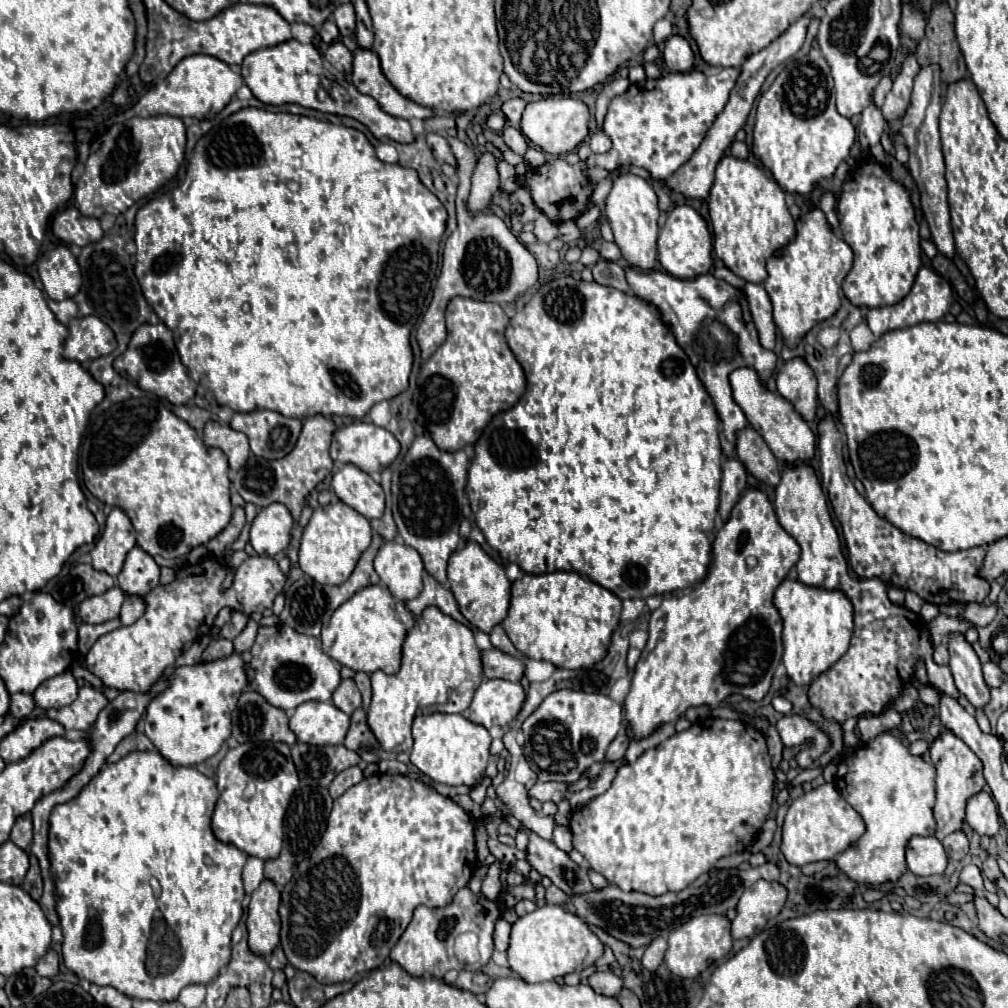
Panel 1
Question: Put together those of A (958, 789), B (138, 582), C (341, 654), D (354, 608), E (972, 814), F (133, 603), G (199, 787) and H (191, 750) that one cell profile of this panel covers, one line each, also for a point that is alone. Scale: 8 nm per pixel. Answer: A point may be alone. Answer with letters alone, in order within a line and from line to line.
A
B
C D
E
F
G
H

